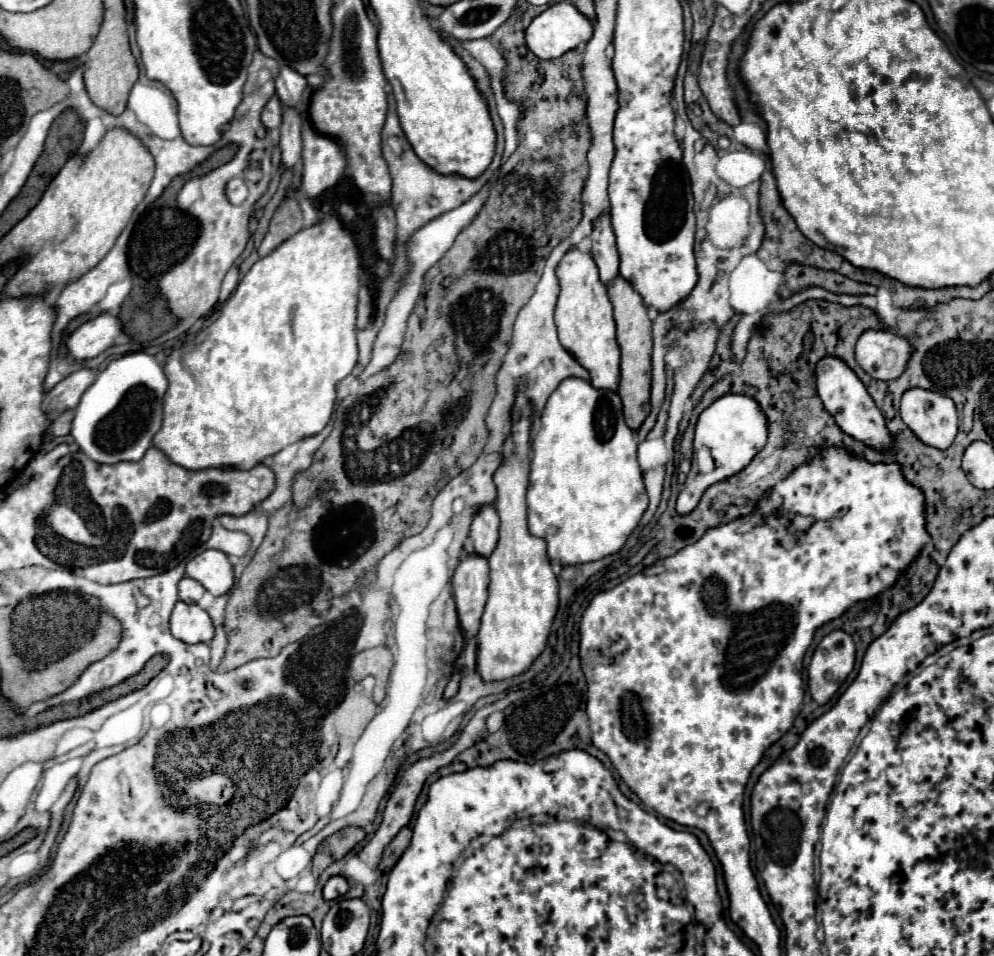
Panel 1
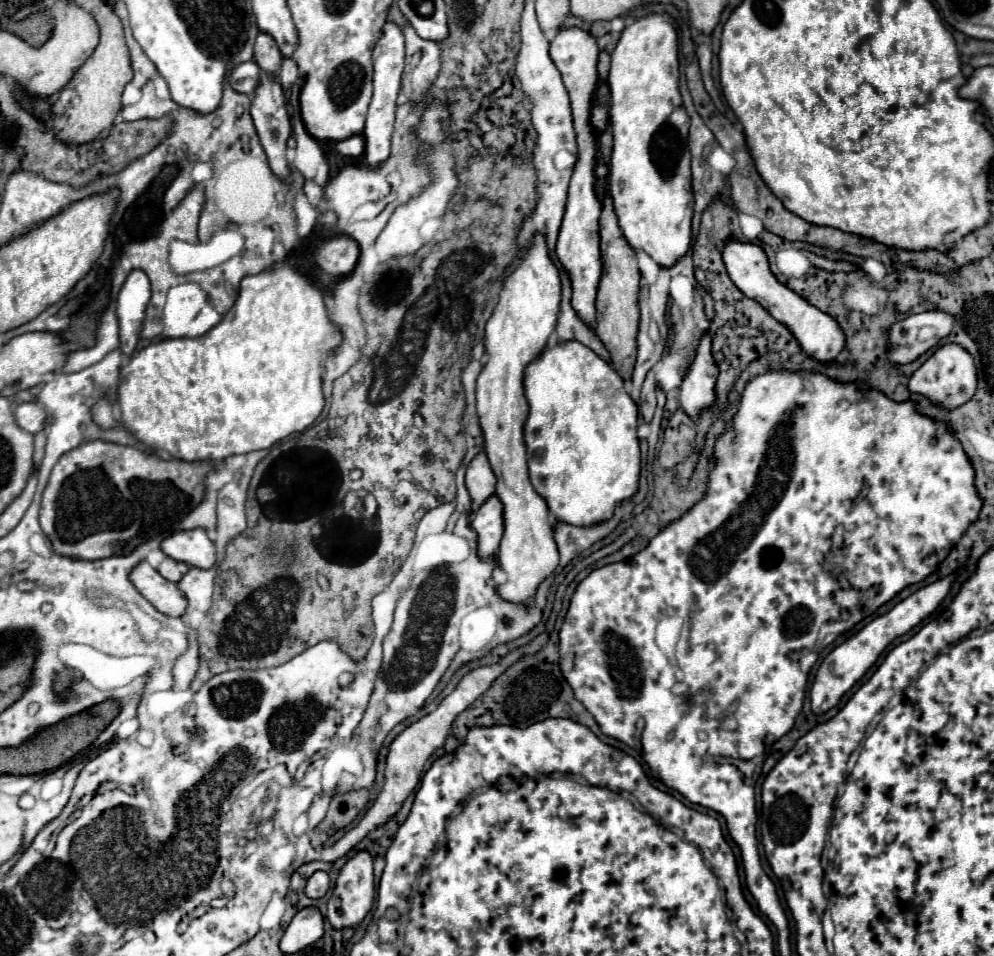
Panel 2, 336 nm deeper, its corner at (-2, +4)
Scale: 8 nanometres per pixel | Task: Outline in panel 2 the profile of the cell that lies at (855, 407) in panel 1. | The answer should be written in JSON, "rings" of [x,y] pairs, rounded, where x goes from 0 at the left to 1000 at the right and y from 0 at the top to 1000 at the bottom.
{"rings":[[[734,250],[728,260],[726,260],[726,273],[730,277],[730,283],[734,288],[734,292],[738,294],[738,298],[755,313],[763,315],[769,323],[775,325],[775,329],[779,334],[783,334],[785,338],[789,338],[799,353],[803,355],[803,359],[807,361],[807,365],[819,373],[819,376],[841,376],[843,369],[849,365],[849,350],[845,346],[845,342],[841,340],[841,336],[837,332],[833,332],[831,327],[827,327],[825,323],[821,323],[819,319],[813,319],[813,315],[809,315],[803,306],[799,306],[797,302],[793,302],[791,298],[787,298],[779,286],[775,283],[771,265],[767,263],[765,256],[759,254],[746,254],[746,252],[738,252]]]}

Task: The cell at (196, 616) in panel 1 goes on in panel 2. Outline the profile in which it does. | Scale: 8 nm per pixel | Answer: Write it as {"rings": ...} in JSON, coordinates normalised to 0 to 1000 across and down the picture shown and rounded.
{"rings":[[[141,587],[141,591],[133,595],[131,608],[161,641],[171,645],[181,645],[185,641],[189,633],[185,620],[181,620],[177,610],[165,606],[157,595],[153,595],[149,587]]]}

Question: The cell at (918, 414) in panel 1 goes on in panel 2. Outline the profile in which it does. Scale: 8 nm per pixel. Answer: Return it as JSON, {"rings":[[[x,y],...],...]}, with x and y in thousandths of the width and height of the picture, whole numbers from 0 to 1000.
{"rings":[[[948,361],[942,365],[942,369],[938,373],[934,373],[930,378],[930,382],[915,394],[915,409],[926,411],[930,415],[934,415],[940,424],[948,422],[954,428],[966,426],[970,424],[982,409],[982,401],[984,401],[984,390],[982,390],[982,380],[980,373],[968,363],[968,361]]]}

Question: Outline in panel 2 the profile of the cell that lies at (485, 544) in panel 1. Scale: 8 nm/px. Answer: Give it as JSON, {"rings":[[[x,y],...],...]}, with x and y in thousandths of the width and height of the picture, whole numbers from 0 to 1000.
{"rings":[[[483,472],[469,491],[469,509],[475,518],[477,528],[485,528],[499,512],[499,497],[495,495],[495,488],[491,486],[491,478],[487,472]]]}

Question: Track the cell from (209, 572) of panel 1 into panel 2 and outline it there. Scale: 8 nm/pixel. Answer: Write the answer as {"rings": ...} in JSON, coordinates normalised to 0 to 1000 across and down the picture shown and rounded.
{"rings":[[[205,553],[175,555],[161,568],[161,574],[177,587],[185,587],[201,595],[211,595],[217,589],[215,568],[209,564]]]}

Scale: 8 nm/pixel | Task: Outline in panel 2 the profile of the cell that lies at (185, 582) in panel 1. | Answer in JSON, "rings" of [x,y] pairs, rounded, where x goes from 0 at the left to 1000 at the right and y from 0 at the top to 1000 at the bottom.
{"rings":[[[167,583],[167,585],[159,591],[159,599],[161,599],[165,606],[175,608],[175,610],[179,610],[189,595],[191,595],[191,593],[189,593],[187,589],[175,587],[175,585],[171,585],[171,583]]]}

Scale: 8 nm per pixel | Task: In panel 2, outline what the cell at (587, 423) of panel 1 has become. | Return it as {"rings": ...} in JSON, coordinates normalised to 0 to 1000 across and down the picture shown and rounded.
{"rings":[[[563,357],[557,363],[549,363],[537,378],[529,382],[527,388],[527,409],[529,417],[533,424],[533,434],[527,445],[527,461],[531,470],[531,488],[533,488],[533,503],[539,512],[541,518],[545,518],[551,526],[551,532],[559,539],[561,545],[581,549],[581,551],[592,551],[604,545],[610,545],[616,541],[620,526],[634,522],[642,514],[642,497],[644,497],[644,468],[642,468],[642,457],[640,457],[640,440],[642,440],[642,428],[636,415],[628,407],[628,399],[622,390],[618,390],[616,382],[604,376],[596,365],[586,361],[584,357]]]}

